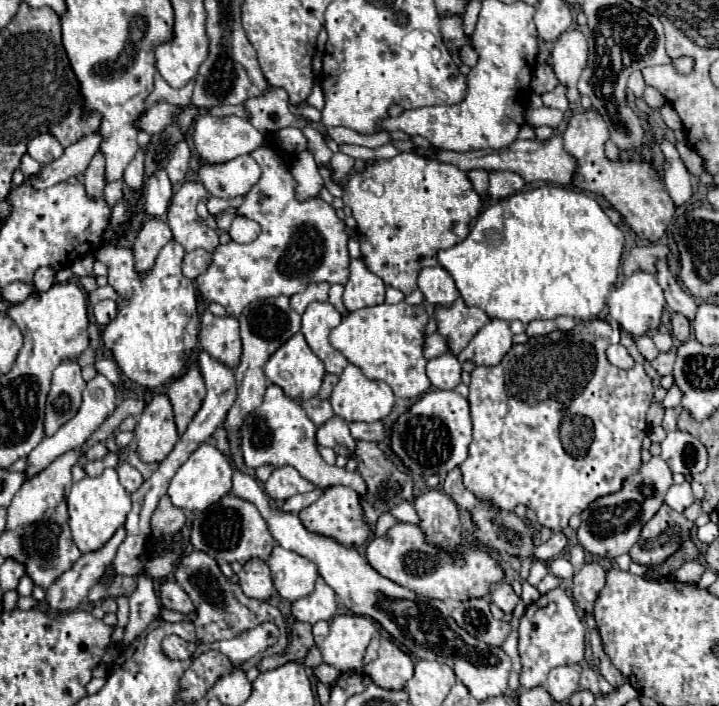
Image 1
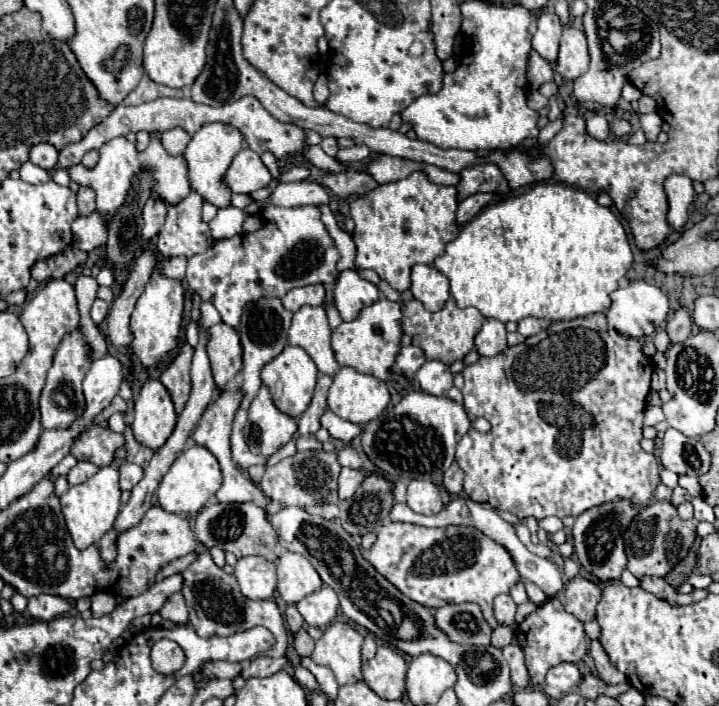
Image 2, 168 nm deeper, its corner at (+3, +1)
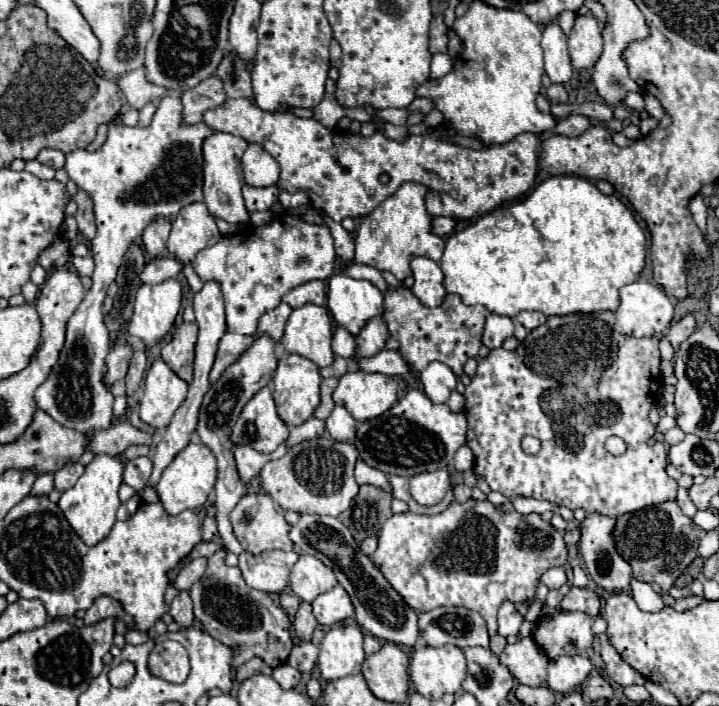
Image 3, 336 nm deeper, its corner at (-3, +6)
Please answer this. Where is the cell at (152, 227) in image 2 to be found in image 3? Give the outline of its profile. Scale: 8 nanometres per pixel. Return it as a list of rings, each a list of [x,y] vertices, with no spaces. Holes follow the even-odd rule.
[[[157,216],[143,232],[143,246],[149,256],[161,256],[171,230],[171,222],[165,216]]]

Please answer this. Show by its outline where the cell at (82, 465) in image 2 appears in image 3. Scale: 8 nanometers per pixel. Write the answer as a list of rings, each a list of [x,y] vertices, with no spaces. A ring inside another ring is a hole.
[[[81,462],[65,464],[63,468],[59,468],[59,470],[55,472],[55,488],[61,490],[61,492],[69,490],[69,488],[77,482],[77,478],[81,478],[83,472],[85,472],[85,466],[83,466]]]

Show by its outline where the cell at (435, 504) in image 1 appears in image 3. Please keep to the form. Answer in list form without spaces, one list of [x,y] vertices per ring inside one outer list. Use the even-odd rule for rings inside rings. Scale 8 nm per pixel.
[[[437,470],[437,472],[423,472],[411,478],[409,488],[411,488],[411,496],[417,504],[421,506],[435,506],[443,500],[447,488],[451,486],[449,482],[449,474],[445,470]]]

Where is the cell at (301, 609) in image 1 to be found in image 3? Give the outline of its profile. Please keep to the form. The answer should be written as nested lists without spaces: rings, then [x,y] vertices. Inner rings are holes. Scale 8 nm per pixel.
[[[337,584],[333,590],[319,594],[313,600],[313,614],[315,614],[319,624],[331,626],[331,624],[341,622],[345,618],[351,618],[353,616],[353,604],[351,604],[347,592],[343,590],[343,586]]]

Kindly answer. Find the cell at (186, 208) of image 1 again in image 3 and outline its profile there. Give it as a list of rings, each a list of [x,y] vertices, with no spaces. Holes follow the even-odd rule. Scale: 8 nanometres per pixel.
[[[203,202],[183,206],[173,220],[173,228],[167,240],[167,250],[183,264],[191,264],[199,250],[215,244],[223,234],[219,232],[215,218],[209,214]]]

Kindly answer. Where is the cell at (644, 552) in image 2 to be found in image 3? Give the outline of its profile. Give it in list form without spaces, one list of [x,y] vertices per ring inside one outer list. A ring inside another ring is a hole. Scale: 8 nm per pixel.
[[[663,502],[657,506],[623,514],[617,518],[615,526],[617,550],[631,564],[633,576],[649,584],[659,584],[663,592],[667,592],[679,578],[679,574],[695,560],[697,540],[697,526],[689,516],[681,512],[677,502]]]

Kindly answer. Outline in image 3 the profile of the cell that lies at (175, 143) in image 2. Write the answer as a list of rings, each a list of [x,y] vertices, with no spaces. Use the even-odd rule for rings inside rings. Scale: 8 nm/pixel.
[[[207,78],[183,94],[183,122],[187,126],[199,124],[205,108],[215,108],[227,100],[217,78]]]

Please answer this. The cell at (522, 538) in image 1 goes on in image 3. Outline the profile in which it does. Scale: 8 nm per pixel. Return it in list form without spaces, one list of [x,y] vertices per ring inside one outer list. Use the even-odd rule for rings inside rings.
[[[461,446],[453,458],[453,464],[455,464],[455,470],[457,472],[465,472],[469,468],[473,468],[473,452],[467,448],[467,446]]]

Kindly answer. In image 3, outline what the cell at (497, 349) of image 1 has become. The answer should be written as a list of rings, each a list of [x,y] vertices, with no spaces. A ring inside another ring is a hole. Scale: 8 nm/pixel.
[[[487,314],[485,332],[483,332],[483,344],[487,348],[499,348],[511,336],[513,336],[513,320],[509,316]]]

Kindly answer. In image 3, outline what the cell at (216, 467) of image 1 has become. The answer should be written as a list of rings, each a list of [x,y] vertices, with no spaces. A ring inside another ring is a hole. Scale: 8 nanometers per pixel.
[[[189,444],[185,450],[181,450],[175,460],[165,468],[159,484],[155,486],[159,500],[163,508],[169,514],[179,514],[183,510],[199,510],[207,496],[211,494],[213,486],[217,482],[217,460],[213,458],[213,452],[205,444]]]

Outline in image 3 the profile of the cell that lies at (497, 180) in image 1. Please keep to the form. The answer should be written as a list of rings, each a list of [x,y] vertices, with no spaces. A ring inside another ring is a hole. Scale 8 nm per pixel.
[[[437,216],[437,218],[433,220],[433,232],[439,234],[439,236],[447,236],[447,234],[451,234],[451,232],[455,230],[457,222],[459,222],[459,220],[449,218],[449,216]]]

